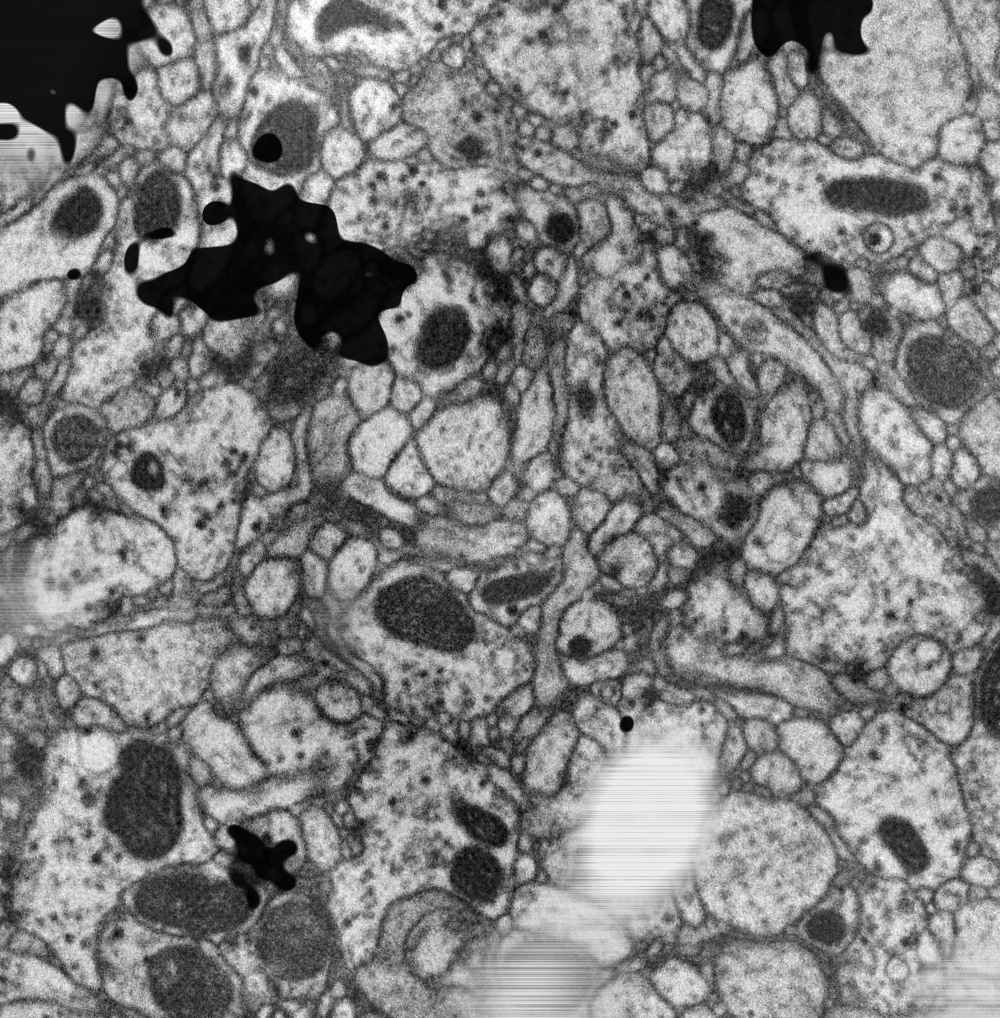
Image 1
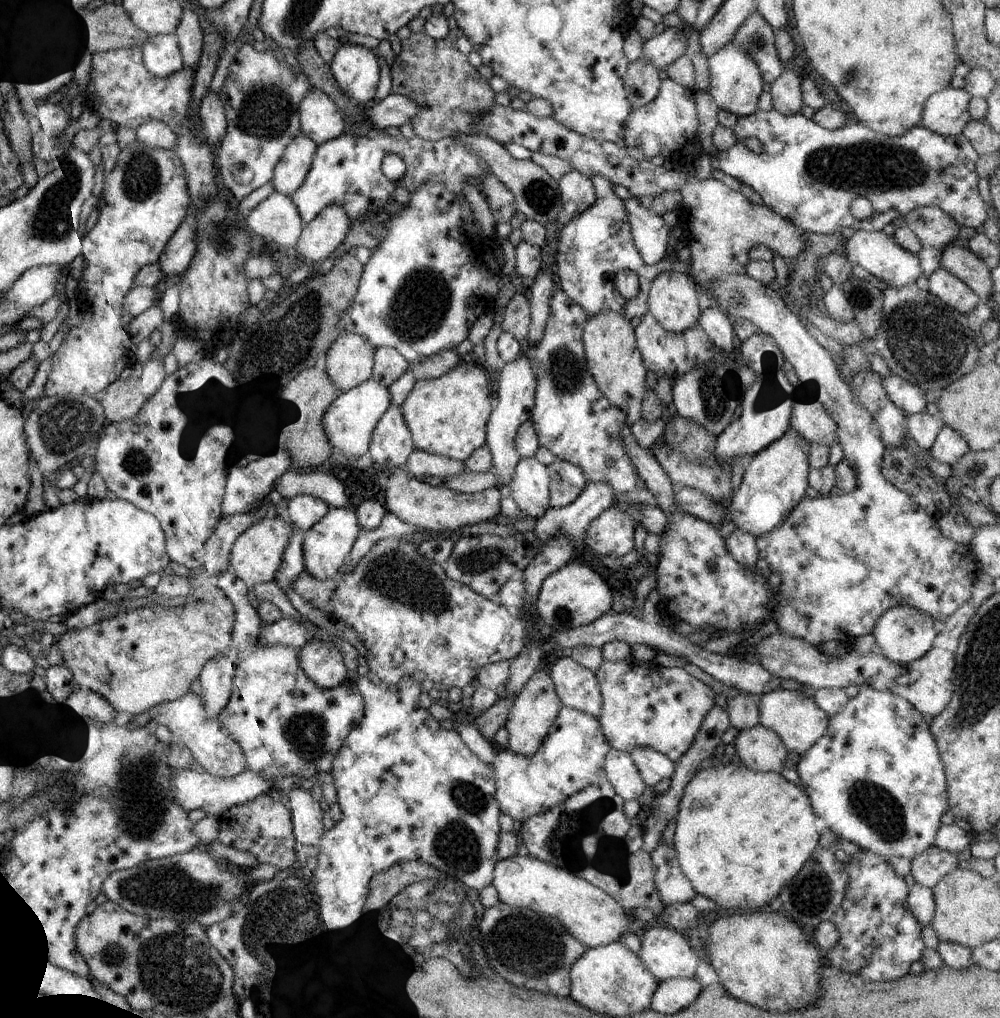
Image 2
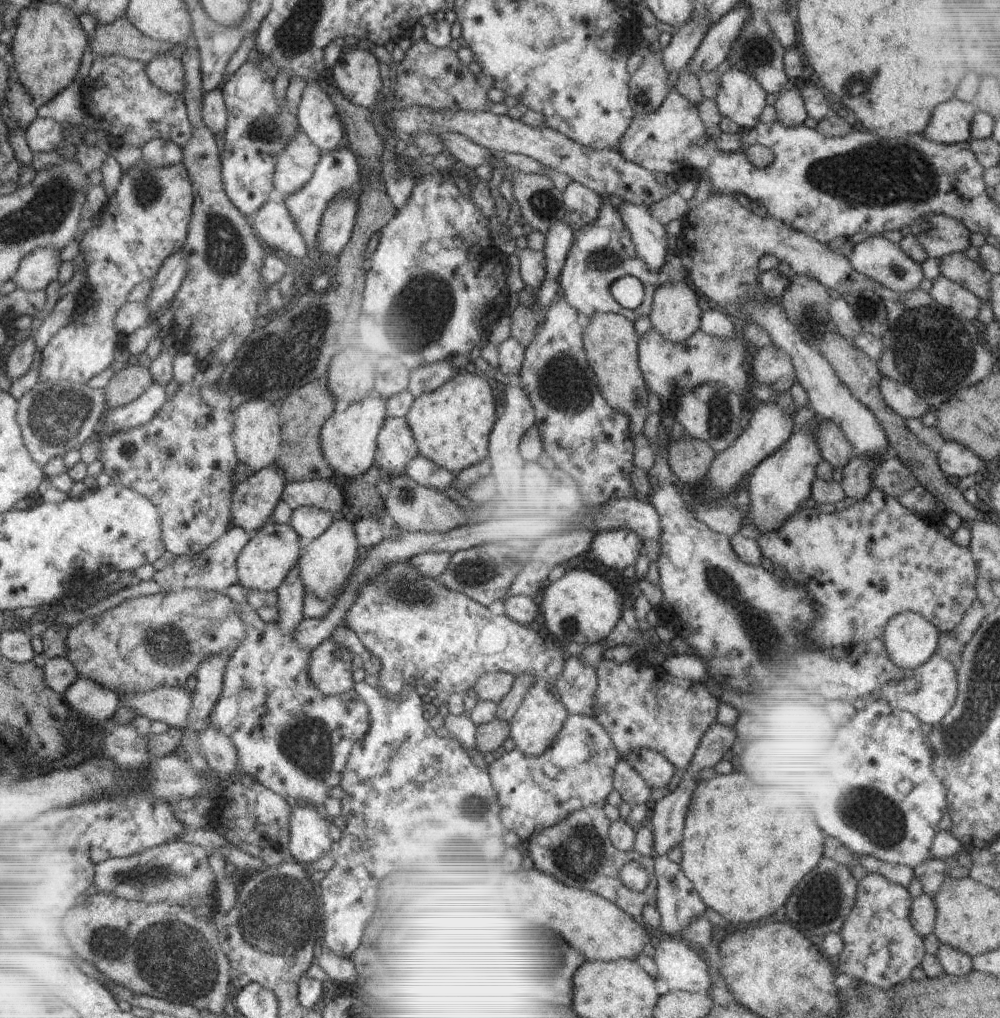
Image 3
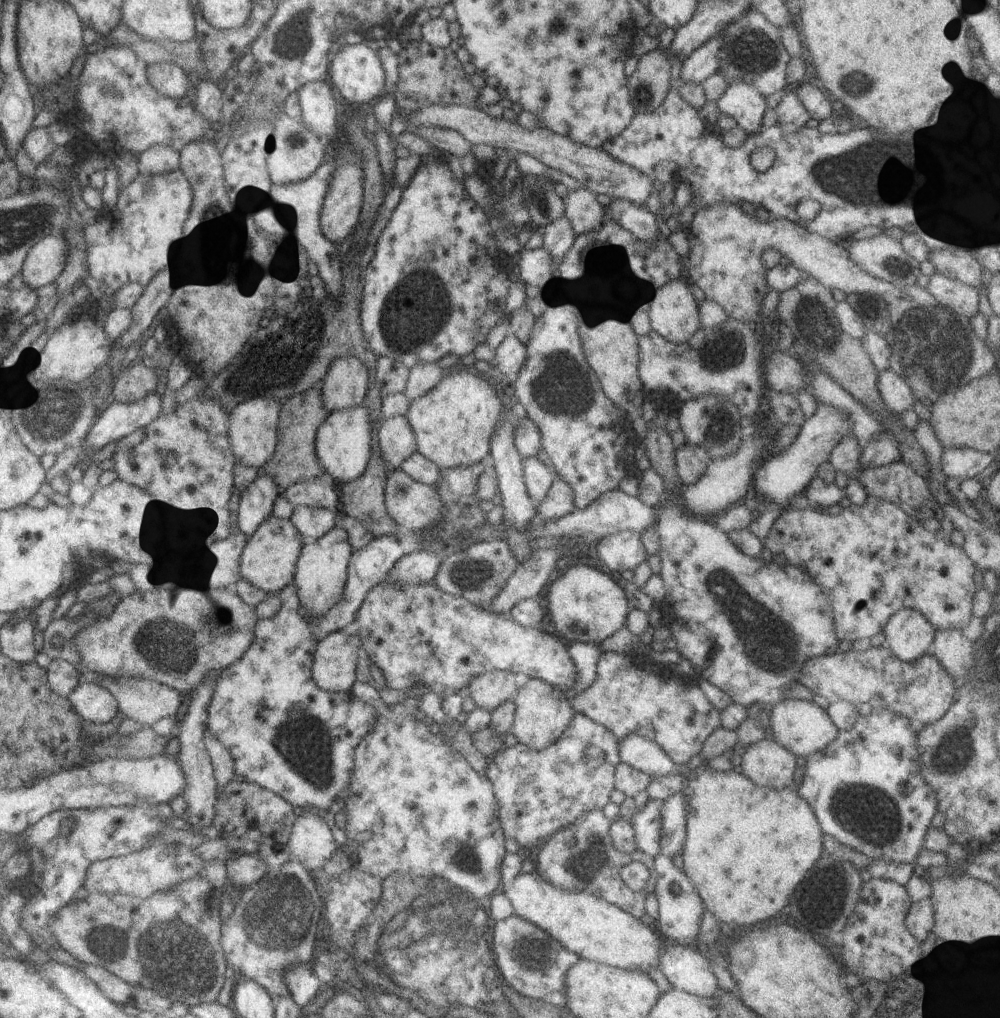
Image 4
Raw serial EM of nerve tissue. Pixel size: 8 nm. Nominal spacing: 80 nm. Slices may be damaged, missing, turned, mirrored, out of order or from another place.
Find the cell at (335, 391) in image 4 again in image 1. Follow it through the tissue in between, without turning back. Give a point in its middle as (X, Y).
(370, 386)

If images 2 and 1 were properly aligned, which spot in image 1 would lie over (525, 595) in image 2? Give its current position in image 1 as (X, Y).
(543, 624)

